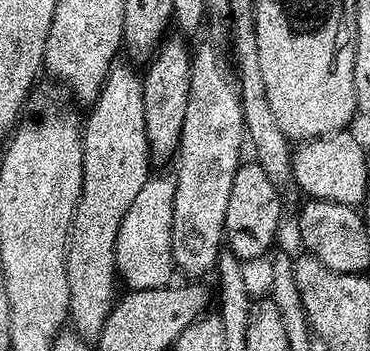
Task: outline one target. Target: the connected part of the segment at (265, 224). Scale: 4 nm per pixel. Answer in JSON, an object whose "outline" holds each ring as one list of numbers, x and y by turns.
{"outline":[[258,162,240,164,233,179,232,194,229,195,225,217,224,236,227,247,244,263,263,256,271,247,281,219,281,197,279,190,266,175]]}

